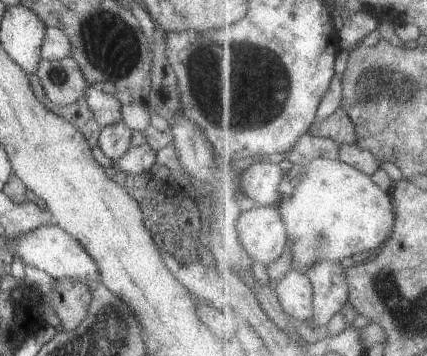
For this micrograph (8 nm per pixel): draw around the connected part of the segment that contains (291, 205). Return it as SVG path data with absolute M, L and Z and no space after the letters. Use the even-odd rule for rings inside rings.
M317 157L316 160L305 164L295 164L291 170L286 171L285 181L282 184L280 209L285 217L291 242L294 242L293 261L296 270L308 274L311 265L330 260L341 262L346 257L354 257L356 253L376 251L384 245L386 239L393 235L397 225L397 211L395 199L389 192L384 191L370 174L347 164L345 161L333 160L329 157Z

